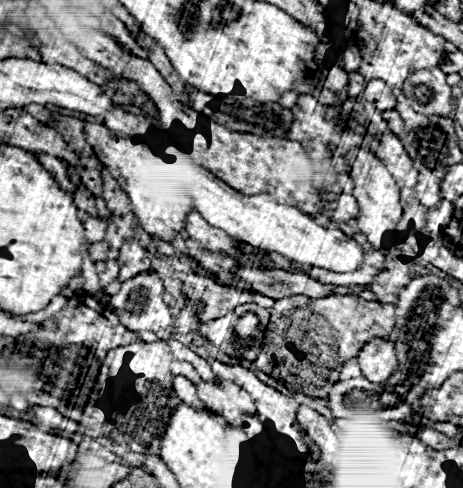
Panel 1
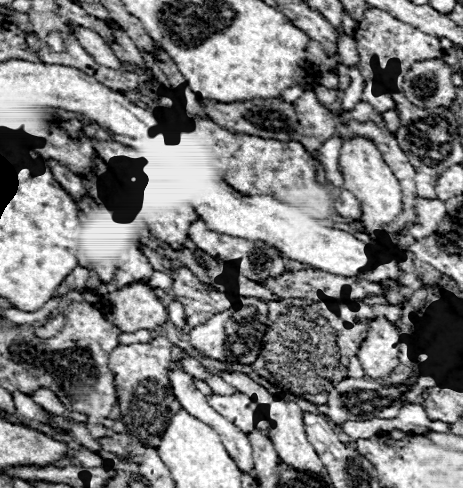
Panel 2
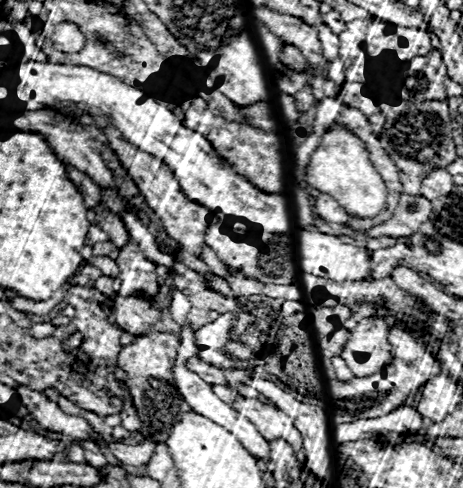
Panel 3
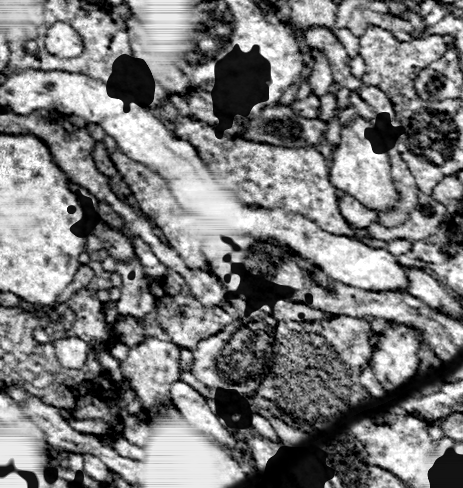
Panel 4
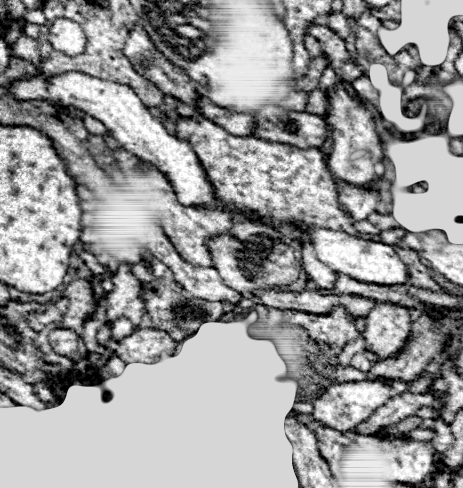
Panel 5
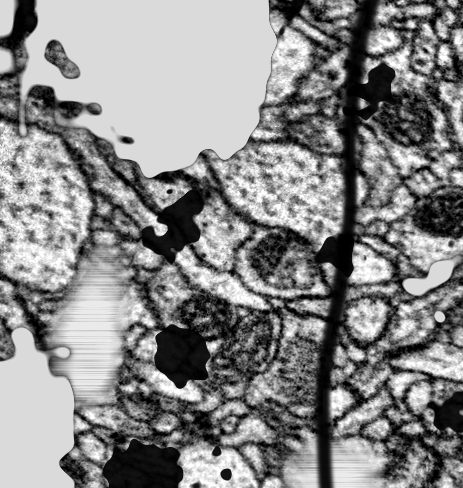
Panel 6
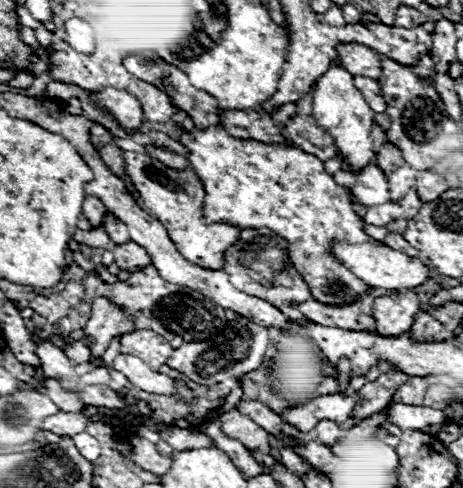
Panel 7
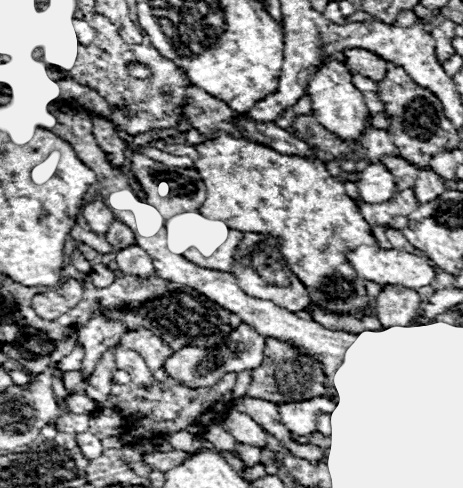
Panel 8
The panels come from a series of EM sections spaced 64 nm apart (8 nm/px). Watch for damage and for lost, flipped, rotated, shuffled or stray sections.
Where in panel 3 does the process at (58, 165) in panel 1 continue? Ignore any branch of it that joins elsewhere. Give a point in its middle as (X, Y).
(92, 193)

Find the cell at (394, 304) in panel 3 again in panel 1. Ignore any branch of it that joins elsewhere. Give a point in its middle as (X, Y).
(281, 284)

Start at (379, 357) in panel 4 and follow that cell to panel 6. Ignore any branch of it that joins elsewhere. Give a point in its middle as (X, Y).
(366, 320)

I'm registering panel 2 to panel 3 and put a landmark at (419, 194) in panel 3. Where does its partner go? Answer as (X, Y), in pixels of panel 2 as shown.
(430, 192)

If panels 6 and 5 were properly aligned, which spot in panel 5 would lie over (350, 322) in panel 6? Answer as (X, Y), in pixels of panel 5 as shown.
(373, 324)

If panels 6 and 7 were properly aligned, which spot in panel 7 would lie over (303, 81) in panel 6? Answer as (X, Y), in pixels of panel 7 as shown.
(284, 79)

